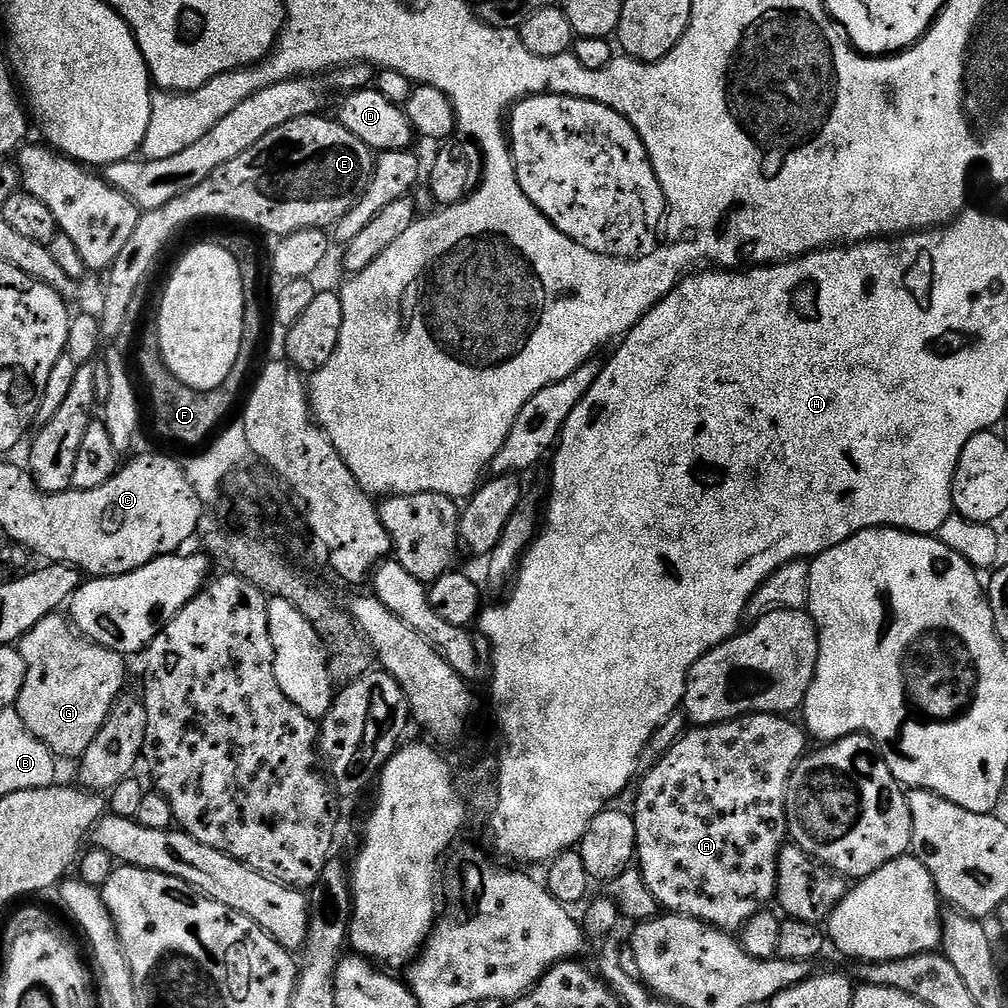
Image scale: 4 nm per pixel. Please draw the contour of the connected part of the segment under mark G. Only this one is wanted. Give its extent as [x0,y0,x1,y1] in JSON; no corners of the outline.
[16,614,124,758]

